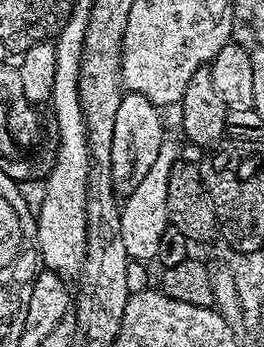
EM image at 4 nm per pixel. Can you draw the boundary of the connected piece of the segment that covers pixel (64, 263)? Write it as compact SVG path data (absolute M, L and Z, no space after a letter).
M56 37L57 74L49 101L55 107L53 119L59 128L59 149L53 170L45 178L45 200L35 218L37 242L44 269L78 273L86 250L86 182L89 179L89 142L86 122L79 105L78 82L82 60L82 41Z

